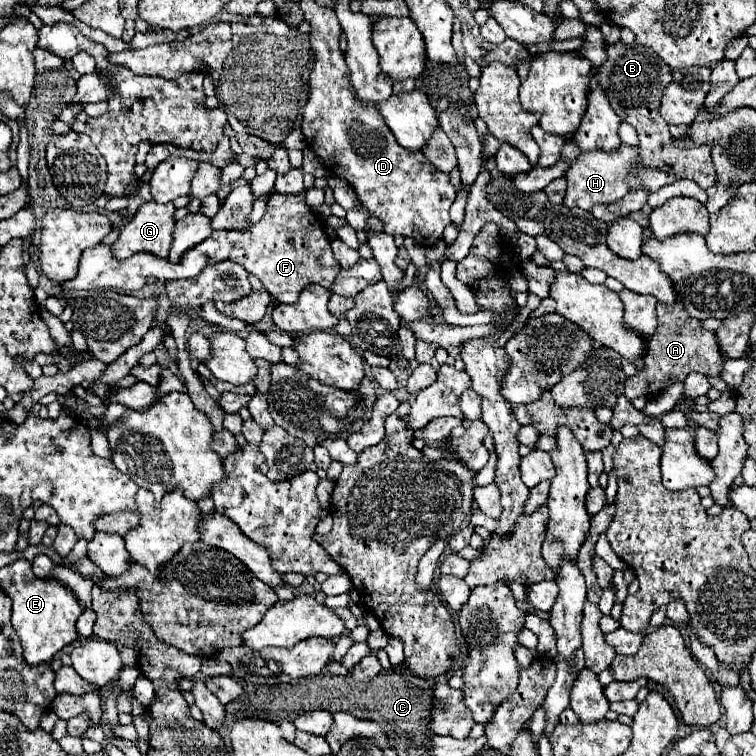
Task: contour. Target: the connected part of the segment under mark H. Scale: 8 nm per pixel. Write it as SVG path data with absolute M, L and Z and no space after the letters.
M619 146L619 150L611 150L611 152L605 152L605 150L581 152L575 166L571 166L571 170L567 170L567 174L565 174L565 178L567 178L565 206L591 210L591 206L615 202L631 190L657 192L665 184L675 182L675 178L665 176L659 170L641 170L639 176L631 176L629 168L631 168L631 162L635 162L635 154L637 154L637 148L633 148L633 146Z

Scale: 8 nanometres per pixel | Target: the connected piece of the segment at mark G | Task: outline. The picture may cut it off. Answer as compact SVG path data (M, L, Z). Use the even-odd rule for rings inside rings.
M145 202L137 214L123 226L111 252L117 260L127 260L137 252L149 252L157 258L167 258L173 238L173 202Z

